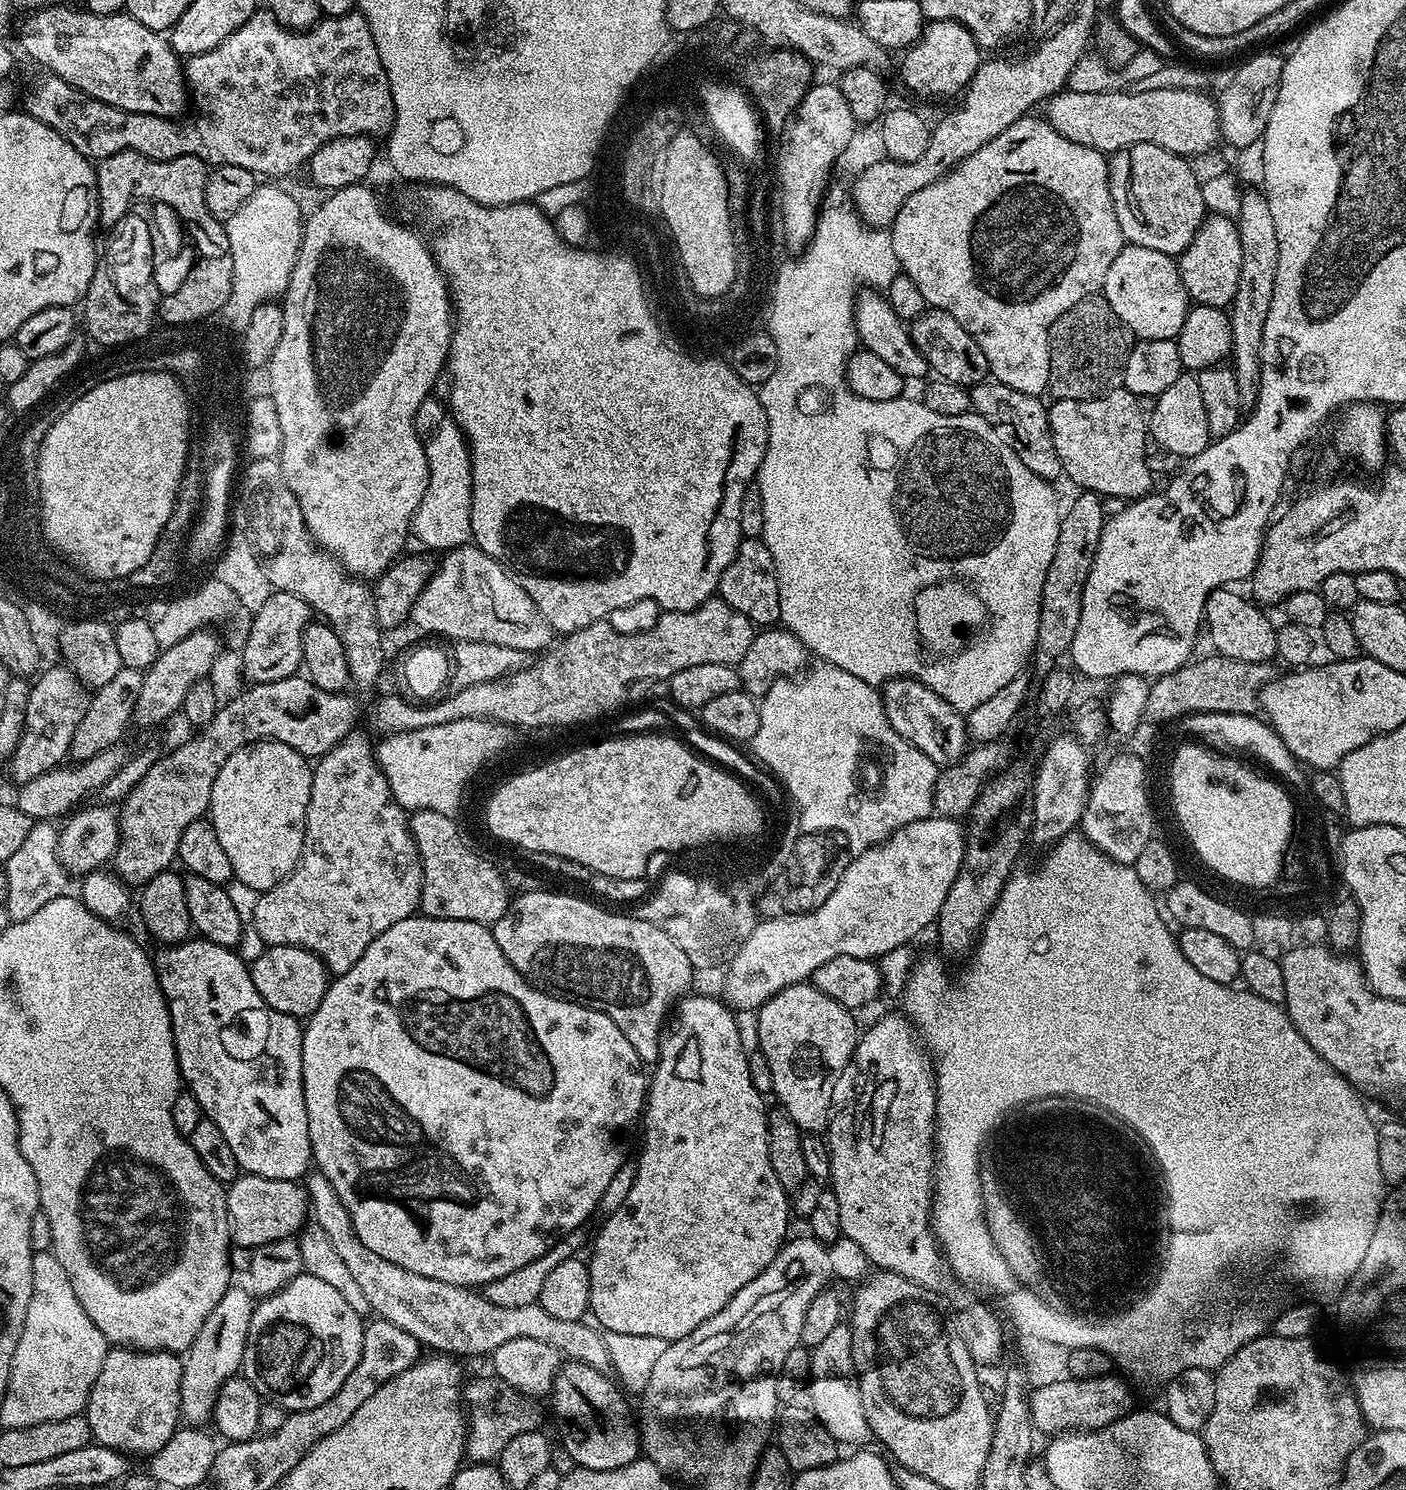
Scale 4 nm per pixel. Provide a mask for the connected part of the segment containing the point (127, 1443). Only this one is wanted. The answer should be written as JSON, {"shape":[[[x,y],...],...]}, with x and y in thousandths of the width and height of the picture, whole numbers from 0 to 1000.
{"shape":[[[83,903],[73,914],[73,919],[63,936],[61,950],[68,968],[84,972],[89,976],[105,974],[110,976],[118,972],[126,959],[129,958],[128,931],[131,913],[126,908],[113,906],[92,906]]]}

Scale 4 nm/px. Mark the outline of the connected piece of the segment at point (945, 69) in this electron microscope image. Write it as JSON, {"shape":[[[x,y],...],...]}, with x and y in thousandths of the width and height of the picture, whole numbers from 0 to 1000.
{"shape":[[[664,13],[657,23],[642,36],[643,44],[640,48],[643,56],[653,64],[677,64],[685,62],[698,42],[698,33],[690,20],[681,13]]]}

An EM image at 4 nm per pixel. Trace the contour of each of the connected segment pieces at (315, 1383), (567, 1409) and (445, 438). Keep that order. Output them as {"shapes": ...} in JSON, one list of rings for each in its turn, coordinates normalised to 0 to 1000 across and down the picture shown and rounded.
{"shapes":[[[[215,855],[195,869],[187,870],[180,877],[172,923],[181,930],[186,928],[186,923],[191,928],[191,933],[196,934],[196,942],[204,948],[229,944],[229,941],[238,938],[238,936],[255,917],[259,900],[259,889],[257,884],[251,879],[249,874],[246,874],[246,871],[243,871],[243,868],[240,868],[240,866],[238,866],[238,863],[229,860],[229,858]]],[[[412,914],[399,915],[391,940],[395,944],[396,952],[401,955],[398,964],[408,983],[420,987],[440,987],[440,984],[445,984],[456,977],[457,964],[443,936],[435,923]]],[[[317,283],[312,286],[308,293],[304,293],[302,304],[304,311],[304,326],[303,332],[293,348],[292,359],[299,365],[304,368],[321,369],[331,367],[336,362],[336,305],[333,302],[333,293],[324,283]]]]}

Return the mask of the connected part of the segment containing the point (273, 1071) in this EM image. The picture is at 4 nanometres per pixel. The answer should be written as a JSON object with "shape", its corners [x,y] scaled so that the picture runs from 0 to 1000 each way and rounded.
{"shape":[[[134,630],[130,631],[129,634],[124,634],[122,635],[117,635],[113,637],[114,640],[110,640],[110,649],[111,654],[114,658],[114,663],[117,665],[117,670],[119,672],[119,680],[122,684],[122,699],[125,700],[125,713],[128,715],[128,721],[130,727],[132,728],[133,732],[136,733],[139,739],[142,740],[143,745],[144,745],[146,750],[151,752],[155,756],[155,758],[158,758],[158,762],[161,763],[161,767],[164,768],[164,772],[166,772],[166,777],[171,781],[171,785],[176,789],[186,789],[186,791],[195,791],[196,792],[210,792],[213,793],[214,790],[220,786],[220,782],[223,781],[222,778],[222,767],[220,766],[220,756],[219,755],[219,746],[218,745],[218,737],[216,736],[216,724],[215,723],[215,697],[216,693],[215,692],[215,687],[210,682],[204,682],[198,678],[195,678],[190,674],[183,667],[183,664],[181,664],[181,659],[179,658],[179,654],[177,648],[171,644],[170,641],[164,636],[159,636],[156,634],[153,634],[144,630]]]}

